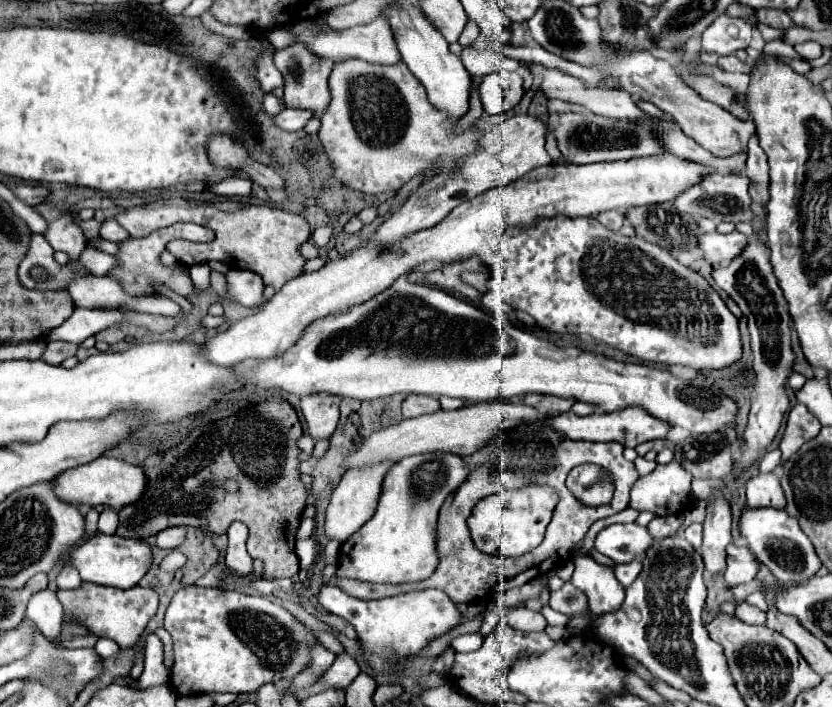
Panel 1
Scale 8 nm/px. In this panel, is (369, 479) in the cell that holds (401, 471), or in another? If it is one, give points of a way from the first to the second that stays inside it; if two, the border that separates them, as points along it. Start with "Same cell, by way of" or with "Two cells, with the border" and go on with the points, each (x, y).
Two cells, with the border (342, 542), (347, 541), (355, 531), (358, 531), (375, 514), (385, 475), (394, 465), (394, 462)

